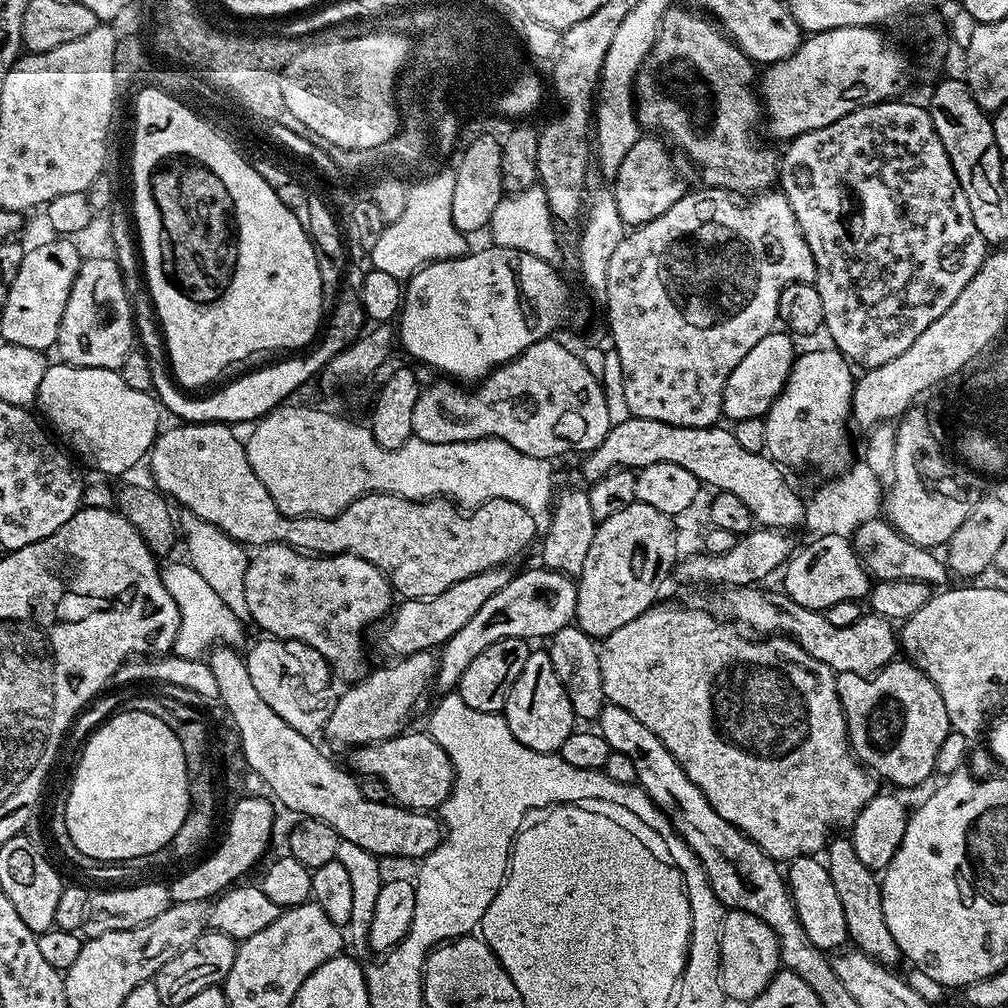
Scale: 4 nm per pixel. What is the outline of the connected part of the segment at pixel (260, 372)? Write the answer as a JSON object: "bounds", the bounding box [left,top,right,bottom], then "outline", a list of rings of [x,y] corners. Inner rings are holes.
{"bounds":[168,286,365,426],"outline":[[[344,286],[340,288],[338,299],[331,309],[330,316],[331,313],[332,321],[329,324],[327,321],[326,331],[323,333],[323,336],[325,335],[324,341],[322,341],[322,336],[319,343],[311,350],[308,350],[313,350],[313,352],[305,351],[303,354],[292,354],[289,355],[292,356],[289,360],[280,360],[277,364],[268,364],[265,368],[258,369],[257,372],[248,372],[245,376],[230,381],[225,388],[220,388],[217,392],[202,397],[201,400],[195,400],[192,397],[195,395],[192,394],[172,396],[169,398],[168,404],[172,407],[173,414],[181,416],[179,419],[184,422],[227,422],[229,425],[236,426],[239,420],[255,422],[272,409],[281,407],[291,397],[288,396],[291,392],[298,391],[312,375],[313,379],[321,373],[338,353],[355,343],[365,331],[364,307],[360,301],[360,293],[355,287],[347,288],[347,286]],[[327,328],[328,333],[326,333]],[[304,354],[305,356],[300,356]]]}

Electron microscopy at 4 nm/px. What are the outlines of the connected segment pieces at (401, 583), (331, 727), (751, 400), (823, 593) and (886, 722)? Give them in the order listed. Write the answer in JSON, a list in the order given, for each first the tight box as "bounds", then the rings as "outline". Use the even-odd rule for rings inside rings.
[{"bounds":[324,494,537,600],"outline":[[[391,494],[360,496],[353,504],[346,506],[346,510],[332,516],[332,524],[324,524],[324,548],[328,548],[325,555],[338,556],[342,552],[349,552],[387,574],[388,583],[399,595],[401,592],[404,600],[433,600],[450,586],[474,574],[507,565],[507,560],[526,551],[536,536],[537,517],[531,512],[521,511],[518,502],[488,500],[485,504],[475,505],[469,511],[472,512],[469,516],[455,510],[460,511],[451,503],[436,498],[421,502],[404,500],[401,496]]]},{"bounds":[325,650,436,748],"outline":[[[425,650],[403,657],[395,661],[396,664],[374,671],[345,693],[342,692],[327,720],[325,735],[340,744],[350,745],[350,748],[377,744],[401,735],[412,706],[435,677],[436,660],[431,656]]]},{"bounds":[721,330,798,421],"outline":[[[773,330],[742,358],[738,366],[728,376],[721,392],[721,411],[731,421],[763,417],[770,409],[773,400],[784,389],[792,365],[798,355],[795,337],[786,330]]]},{"bounds":[782,536,870,611],"outline":[[[817,536],[809,548],[801,547],[790,560],[784,572],[782,591],[794,602],[812,611],[827,611],[834,602],[863,601],[870,592],[870,573],[847,536]]]},{"bounds":[836,658,950,788],"outline":[[[896,658],[871,676],[841,672],[836,678],[836,689],[840,709],[844,711],[846,735],[852,754],[869,773],[875,774],[881,781],[889,780],[900,788],[912,788],[915,784],[922,783],[935,770],[936,755],[939,754],[944,739],[950,736],[950,725],[946,714],[946,702],[942,702],[938,686],[934,686],[931,678],[921,672],[917,665],[907,659]]]}]

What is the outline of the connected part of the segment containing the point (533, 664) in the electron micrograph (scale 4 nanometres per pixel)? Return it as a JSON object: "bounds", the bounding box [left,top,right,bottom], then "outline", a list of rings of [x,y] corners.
{"bounds":[502,651,577,753],"outline":[[[533,651],[528,657],[522,674],[514,682],[510,694],[504,703],[502,713],[514,738],[522,742],[530,750],[537,752],[559,753],[562,742],[570,738],[570,734],[577,727],[576,715],[572,713],[572,703],[568,691],[558,678],[554,666],[550,662],[547,651]]]}

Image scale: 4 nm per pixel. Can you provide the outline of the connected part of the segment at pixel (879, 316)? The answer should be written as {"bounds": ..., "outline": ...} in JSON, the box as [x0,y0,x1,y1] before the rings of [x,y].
{"bounds":[778,99,990,370],"outline":[[[903,99],[885,100],[879,104],[871,104],[865,108],[854,110],[838,122],[830,122],[830,126],[822,126],[818,130],[810,130],[801,136],[795,136],[787,145],[788,148],[778,160],[778,188],[790,202],[790,210],[794,210],[794,218],[806,238],[806,246],[810,246],[810,254],[816,263],[816,289],[822,298],[822,314],[824,328],[833,340],[835,351],[841,352],[853,365],[867,370],[877,368],[902,354],[902,350],[914,346],[914,338],[930,326],[950,306],[954,306],[954,298],[970,286],[970,278],[978,274],[990,246],[982,238],[978,226],[974,226],[974,214],[970,210],[970,202],[966,202],[966,194],[954,174],[954,166],[950,166],[950,158],[946,154],[946,146],[942,146],[942,138],[934,130],[934,122],[930,118],[927,107],[916,104],[903,104]]]}

